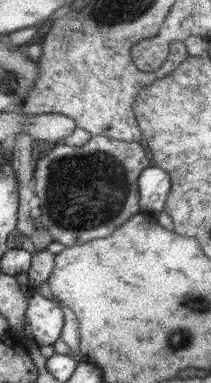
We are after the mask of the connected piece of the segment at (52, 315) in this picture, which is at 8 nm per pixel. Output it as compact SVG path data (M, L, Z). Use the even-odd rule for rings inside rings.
M29 292L28 308L25 312L26 316L26 327L25 332L20 335L22 341L26 337L30 337L34 342L38 343L39 346L50 346L58 338L63 336L63 326L66 324L66 316L64 315L64 310L59 306L58 303L52 302L51 299L44 298L43 295L38 294L37 292Z

